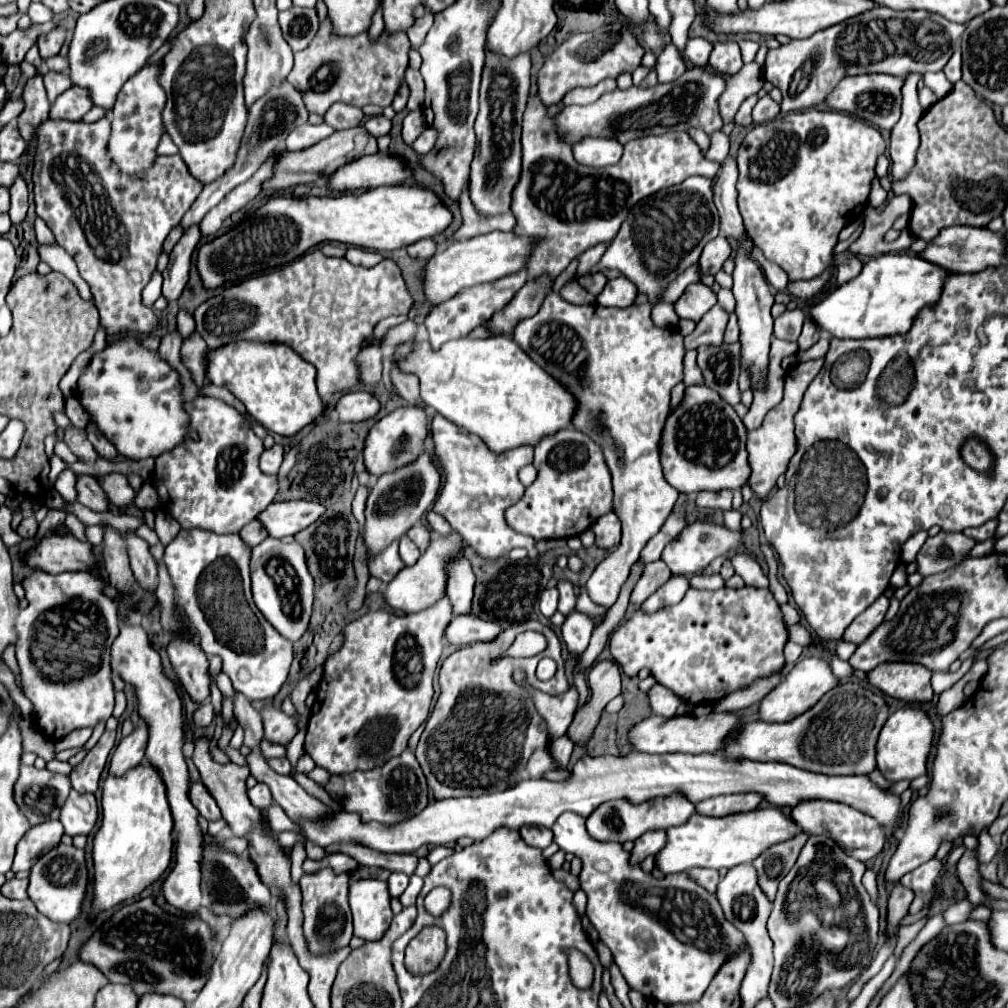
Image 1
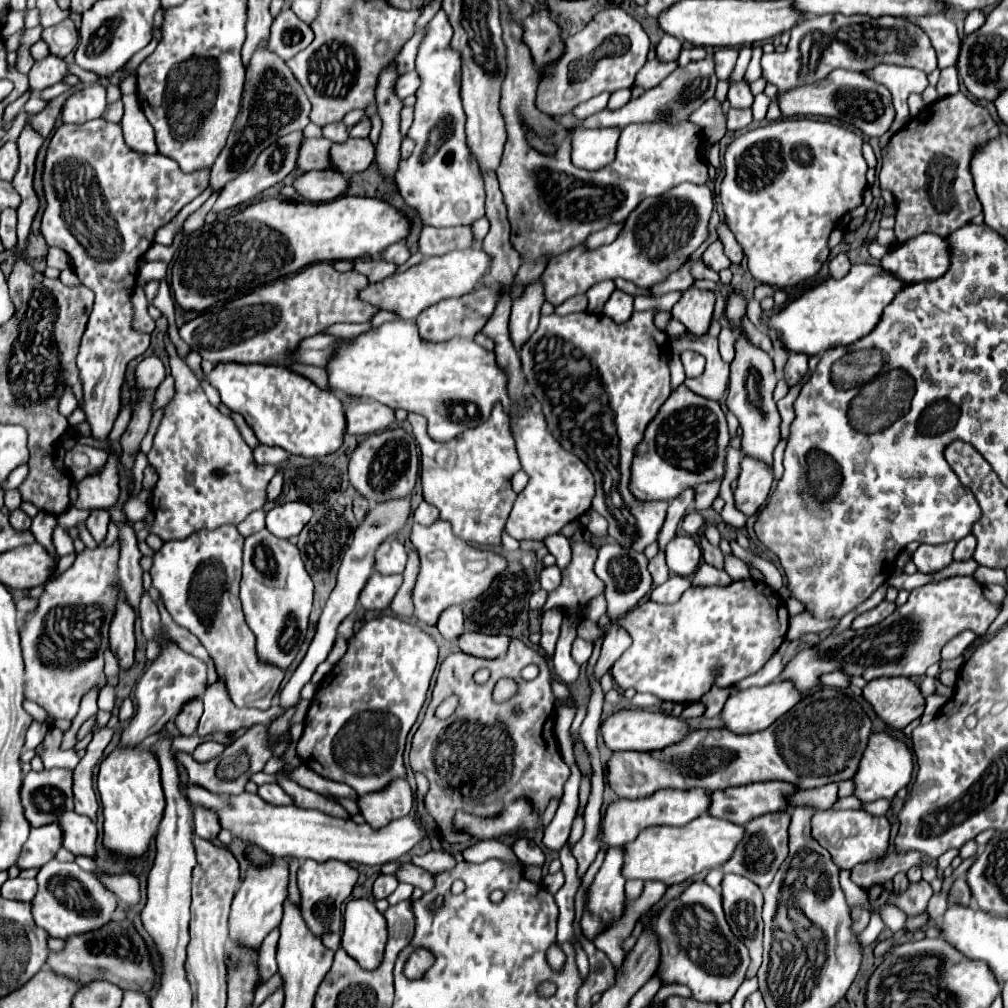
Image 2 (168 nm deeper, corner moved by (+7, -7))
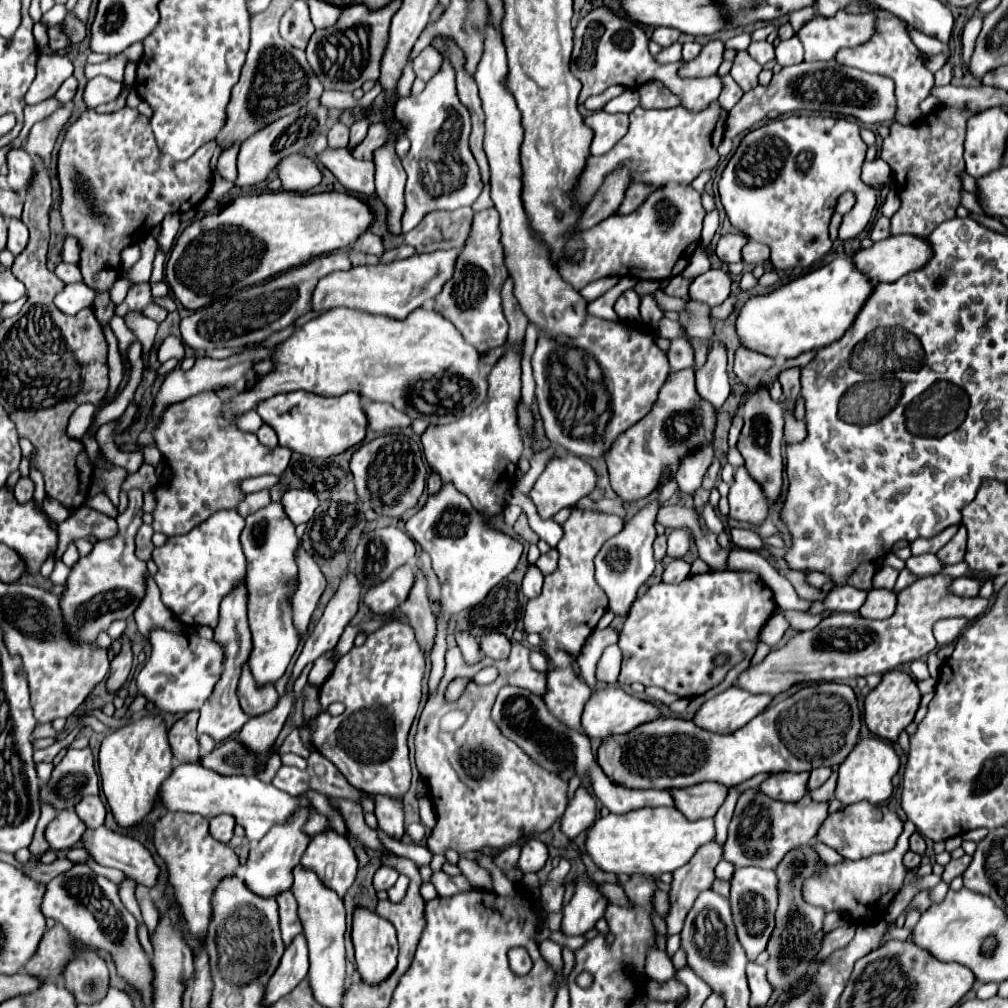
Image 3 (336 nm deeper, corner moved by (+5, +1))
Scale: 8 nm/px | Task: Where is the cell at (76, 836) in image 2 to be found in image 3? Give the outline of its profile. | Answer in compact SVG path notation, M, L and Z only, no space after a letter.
M100 826L96 830L88 828L82 834L80 842L98 864L118 868L128 878L148 888L154 886L158 876L158 866L154 864L152 854L138 840L124 834L116 834Z

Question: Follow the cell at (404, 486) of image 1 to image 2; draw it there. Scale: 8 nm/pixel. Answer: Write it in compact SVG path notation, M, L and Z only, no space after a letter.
M404 498L404 500L384 502L384 504L378 504L376 508L372 508L370 514L366 516L366 520L364 520L364 522L358 526L358 530L354 532L354 540L352 540L350 548L346 550L346 554L344 554L344 558L342 558L342 566L340 566L340 572L338 572L338 584L336 584L334 592L330 594L330 598L328 598L328 602L326 602L326 606L324 606L324 610L322 610L322 616L320 616L320 620L318 620L316 634L314 634L314 638L312 638L312 642L310 642L310 648L308 648L304 660L300 662L300 666L294 670L292 678L288 680L288 684L286 684L286 686L282 688L282 692L280 692L280 706L282 706L284 712L286 712L288 708L292 708L292 706L300 700L300 690L304 688L306 682L310 682L310 678L312 678L314 670L318 668L318 664L322 664L322 662L328 658L328 654L330 654L330 650L332 650L332 646L334 646L334 642L336 642L336 628L340 626L340 622L342 622L346 616L350 616L350 614L356 610L358 594L360 594L360 590L364 588L366 580L372 576L374 552L376 552L378 544L382 544L390 534L398 532L398 530L404 526L408 514L410 514L410 500Z

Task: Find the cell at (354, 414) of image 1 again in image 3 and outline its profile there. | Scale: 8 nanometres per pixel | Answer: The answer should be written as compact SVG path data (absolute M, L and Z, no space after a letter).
M366 402L364 414L368 418L368 428L374 432L384 432L396 426L410 426L412 422L406 414L400 414L400 410L396 410L388 402Z

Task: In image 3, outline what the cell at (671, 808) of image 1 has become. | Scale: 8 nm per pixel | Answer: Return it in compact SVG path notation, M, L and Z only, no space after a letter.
M704 782L696 786L688 786L682 790L668 790L674 798L674 806L688 818L712 818L722 802L726 800L728 788L716 782Z

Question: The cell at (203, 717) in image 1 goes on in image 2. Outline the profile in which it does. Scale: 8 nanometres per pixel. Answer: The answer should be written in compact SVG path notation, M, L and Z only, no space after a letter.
M218 678L214 684L206 688L202 702L204 702L204 714L198 724L200 738L214 732L232 734L240 728L250 728L254 724L270 724L282 712L276 700L270 710L236 708L230 702L230 696L226 694L226 682L222 682L222 678Z

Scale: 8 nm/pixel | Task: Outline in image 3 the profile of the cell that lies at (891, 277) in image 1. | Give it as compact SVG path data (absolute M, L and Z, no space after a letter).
M836 258L774 292L750 298L738 312L736 330L742 346L748 346L750 350L770 358L796 358L802 352L820 350L840 340L854 324L872 292L874 282L860 272L852 260Z

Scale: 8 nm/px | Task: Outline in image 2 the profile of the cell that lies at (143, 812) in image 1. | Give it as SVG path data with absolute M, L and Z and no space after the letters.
M116 748L102 762L98 772L98 792L104 808L104 846L122 858L140 856L148 850L164 812L160 786L160 764L152 750Z

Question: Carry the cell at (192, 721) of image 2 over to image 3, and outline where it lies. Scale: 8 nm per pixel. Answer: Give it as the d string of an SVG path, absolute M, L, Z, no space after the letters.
M192 710L184 714L168 732L170 746L174 756L180 762L198 762L198 734L196 734L196 722L198 722L198 710Z

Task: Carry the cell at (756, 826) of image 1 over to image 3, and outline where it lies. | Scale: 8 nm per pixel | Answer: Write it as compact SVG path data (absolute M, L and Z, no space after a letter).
M644 808L628 814L608 814L592 824L586 850L604 872L660 876L674 872L696 854L696 850L716 838L714 818L686 820L676 808Z

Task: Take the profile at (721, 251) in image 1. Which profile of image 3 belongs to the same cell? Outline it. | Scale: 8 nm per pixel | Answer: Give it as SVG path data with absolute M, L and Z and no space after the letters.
M724 234L716 244L716 256L722 262L740 262L740 248L748 242L744 234Z

